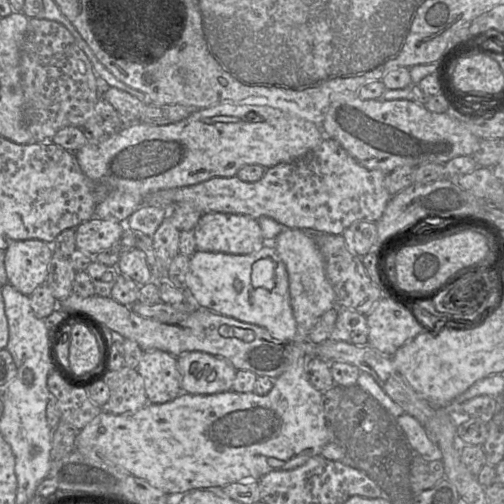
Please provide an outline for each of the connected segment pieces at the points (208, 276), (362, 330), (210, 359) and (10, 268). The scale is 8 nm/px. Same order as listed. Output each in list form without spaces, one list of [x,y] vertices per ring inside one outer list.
[[[264,239],[260,250],[247,255],[196,251],[190,257],[187,285],[199,308],[263,327],[278,340],[295,339],[288,273],[276,253],[274,241]]]
[[[338,308],[338,316],[329,340],[366,345],[368,325],[366,315],[347,308]]]
[[[201,351],[184,352],[177,358],[182,392],[210,395],[232,390],[237,370],[227,360]]]
[[[36,239],[12,242],[5,250],[5,270],[8,283],[29,296],[47,281],[53,257],[50,244]]]

